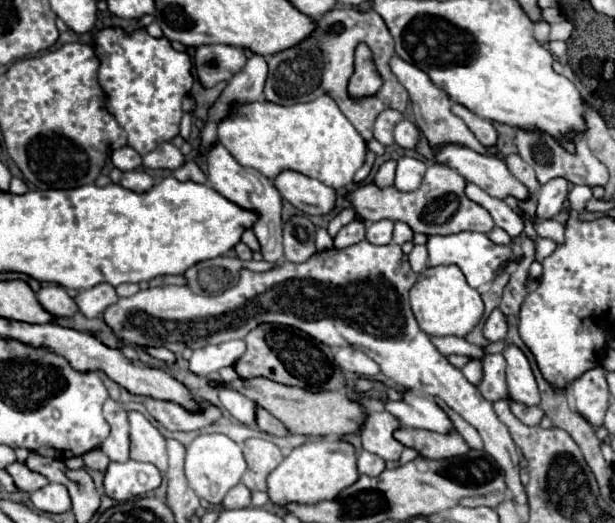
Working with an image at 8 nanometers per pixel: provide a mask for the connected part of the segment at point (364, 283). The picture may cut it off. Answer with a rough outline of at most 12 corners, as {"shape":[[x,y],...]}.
{"shape":[[361,241],[195,295],[163,285],[103,311],[135,347],[297,327],[369,355],[471,423],[527,503],[493,403],[423,333],[399,245]]}

